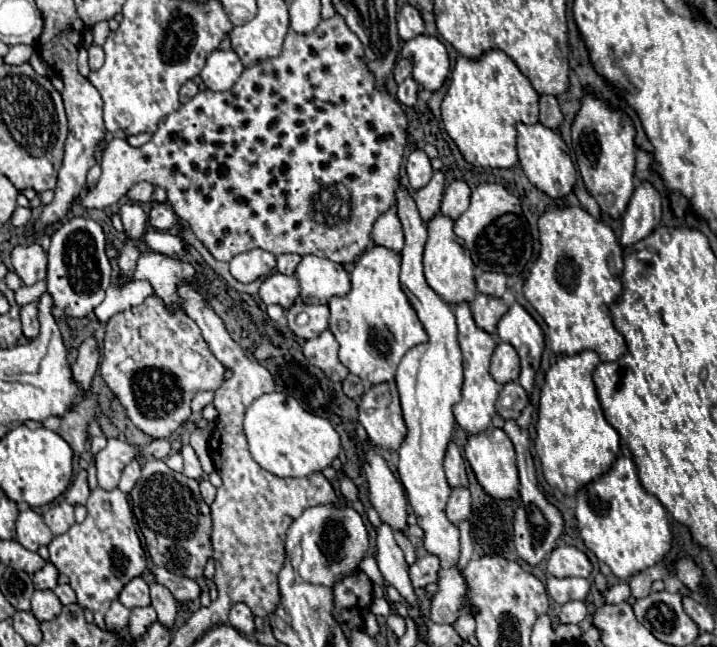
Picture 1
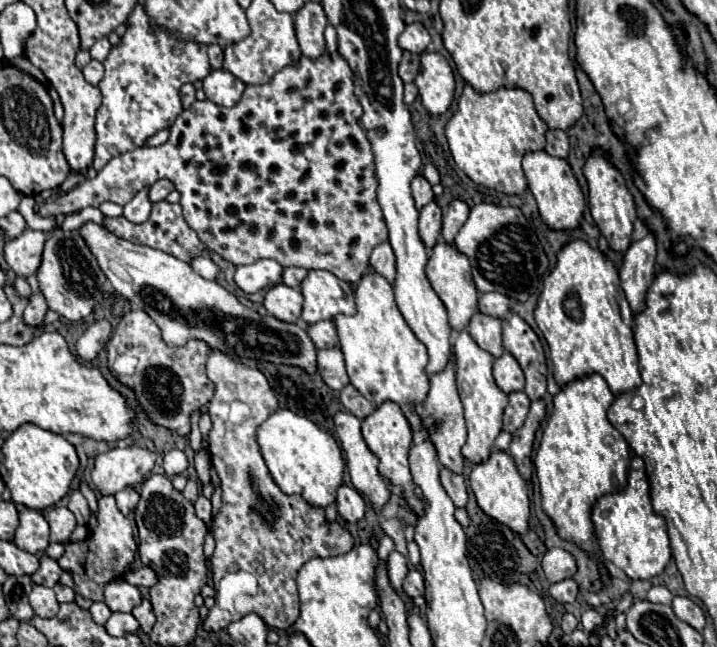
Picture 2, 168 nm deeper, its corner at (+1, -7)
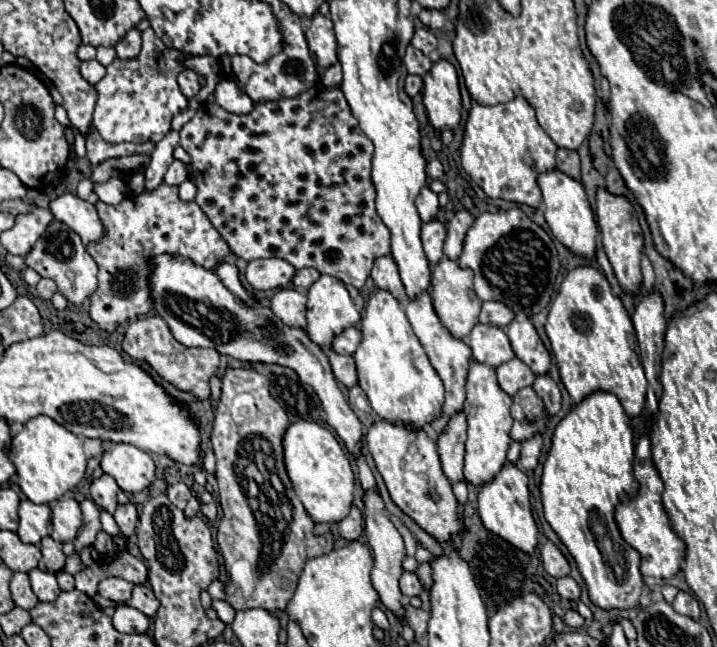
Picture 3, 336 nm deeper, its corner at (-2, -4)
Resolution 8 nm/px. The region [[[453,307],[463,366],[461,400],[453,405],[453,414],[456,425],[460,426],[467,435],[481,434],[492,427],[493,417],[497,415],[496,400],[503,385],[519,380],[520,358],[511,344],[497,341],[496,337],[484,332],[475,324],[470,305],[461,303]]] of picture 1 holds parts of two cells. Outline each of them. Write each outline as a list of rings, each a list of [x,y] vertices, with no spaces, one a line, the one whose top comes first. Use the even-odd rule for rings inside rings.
[[[461,303],[453,307],[463,366],[461,400],[453,405],[453,414],[456,425],[460,426],[467,435],[481,434],[492,427],[493,417],[497,415],[496,400],[503,389],[503,385],[493,379],[490,373],[490,360],[496,347],[497,338],[484,332],[475,324],[470,305]]]
[[[497,341],[490,360],[490,373],[499,384],[516,382],[520,378],[520,358],[515,348],[507,342]]]

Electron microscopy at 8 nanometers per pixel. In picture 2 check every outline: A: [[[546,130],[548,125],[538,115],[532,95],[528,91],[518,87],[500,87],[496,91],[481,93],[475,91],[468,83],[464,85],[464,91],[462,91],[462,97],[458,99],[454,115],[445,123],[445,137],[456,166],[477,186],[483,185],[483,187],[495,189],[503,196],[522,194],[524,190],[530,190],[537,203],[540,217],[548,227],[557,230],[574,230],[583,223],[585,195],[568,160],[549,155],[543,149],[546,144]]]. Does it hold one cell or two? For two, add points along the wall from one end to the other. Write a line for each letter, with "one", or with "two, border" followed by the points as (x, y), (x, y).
A: two, border (542, 148), (529, 150), (521, 158), (520, 163), (526, 179), (527, 189)

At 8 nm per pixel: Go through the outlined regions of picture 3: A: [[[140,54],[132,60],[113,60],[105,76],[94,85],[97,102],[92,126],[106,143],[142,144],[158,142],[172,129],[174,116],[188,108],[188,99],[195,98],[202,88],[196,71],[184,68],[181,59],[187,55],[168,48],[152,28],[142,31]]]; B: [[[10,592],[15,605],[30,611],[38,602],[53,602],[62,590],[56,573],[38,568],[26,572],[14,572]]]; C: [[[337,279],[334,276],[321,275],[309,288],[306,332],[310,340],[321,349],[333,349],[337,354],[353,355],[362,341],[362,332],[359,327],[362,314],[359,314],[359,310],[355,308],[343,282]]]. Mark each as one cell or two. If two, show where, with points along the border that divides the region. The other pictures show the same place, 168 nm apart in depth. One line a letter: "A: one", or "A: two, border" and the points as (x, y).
A: two, border (185, 68), (177, 75), (176, 79), (178, 88), (187, 99)
B: two, border (28, 573), (30, 588), (40, 601)
C: two, border (358, 326), (346, 327), (332, 341), (332, 348)

